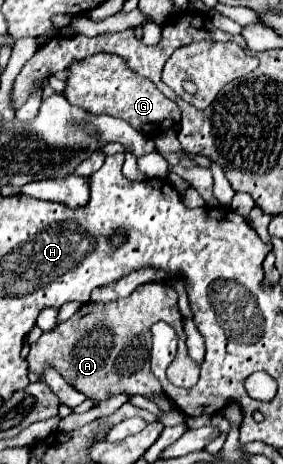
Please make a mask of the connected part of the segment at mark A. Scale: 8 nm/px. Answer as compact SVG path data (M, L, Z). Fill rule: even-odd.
M148 282L148 284L140 284L128 298L106 302L106 304L104 302L88 302L72 318L68 318L66 322L56 326L52 332L44 332L40 336L40 340L36 342L36 346L30 348L30 354L26 358L28 360L28 370L42 374L44 362L46 362L46 364L54 366L56 372L70 386L74 386L76 390L80 390L82 394L86 394L88 398L98 400L98 402L106 400L108 396L120 394L120 392L126 392L128 396L134 396L134 394L160 396L162 394L162 386L160 386L158 378L150 372L150 348L152 348L150 326L154 322L162 320L162 322L170 324L176 330L176 334L178 334L178 352L176 352L174 362L170 364L168 380L196 384L200 366L194 360L190 360L190 356L188 356L188 348L184 344L186 336L184 336L184 330L182 330L182 314L180 314L178 306L176 306L176 300L178 300L178 294L176 294L176 290L172 286L168 286L164 282Z

